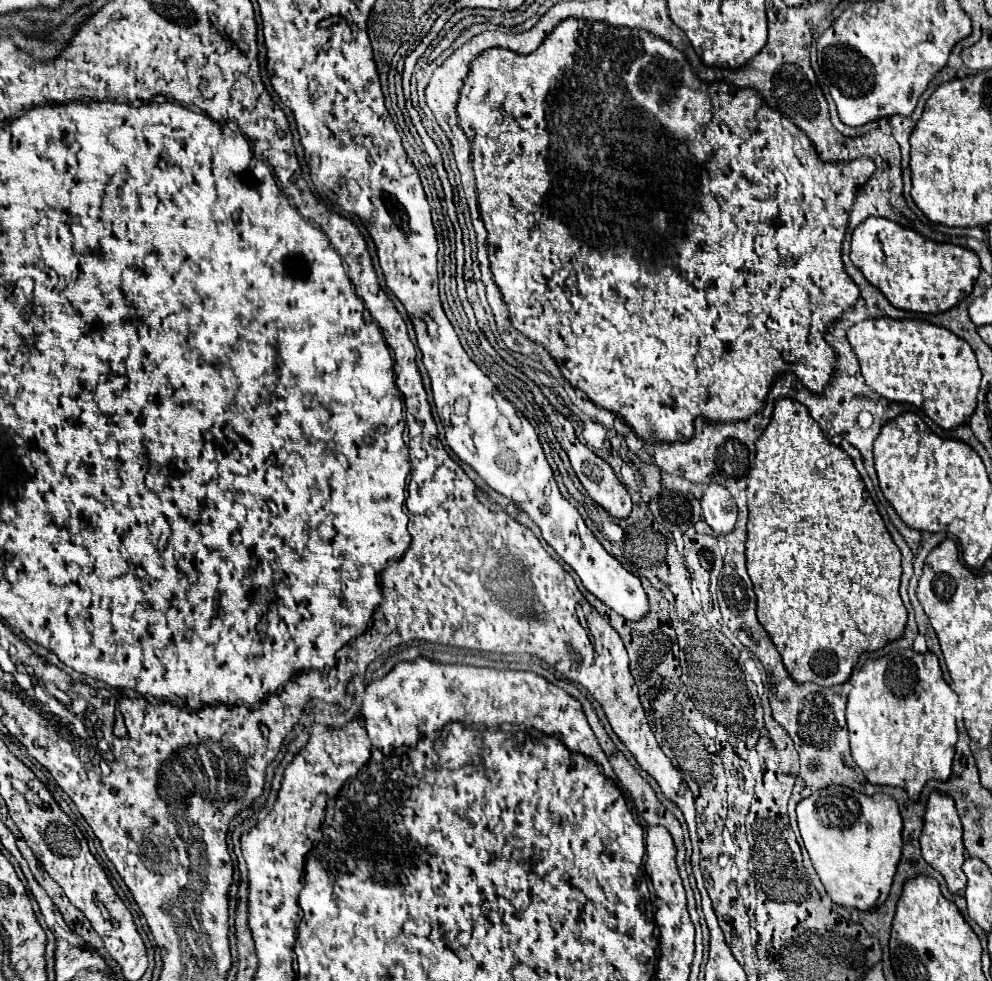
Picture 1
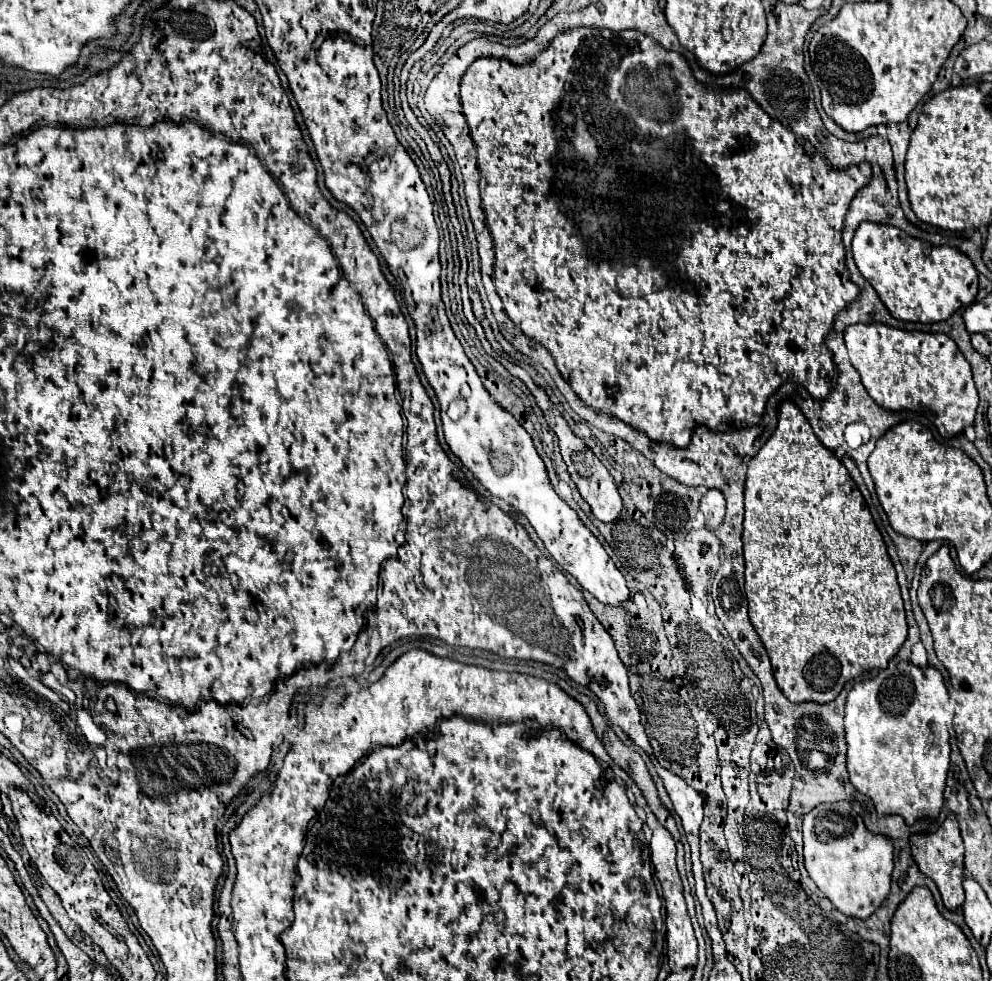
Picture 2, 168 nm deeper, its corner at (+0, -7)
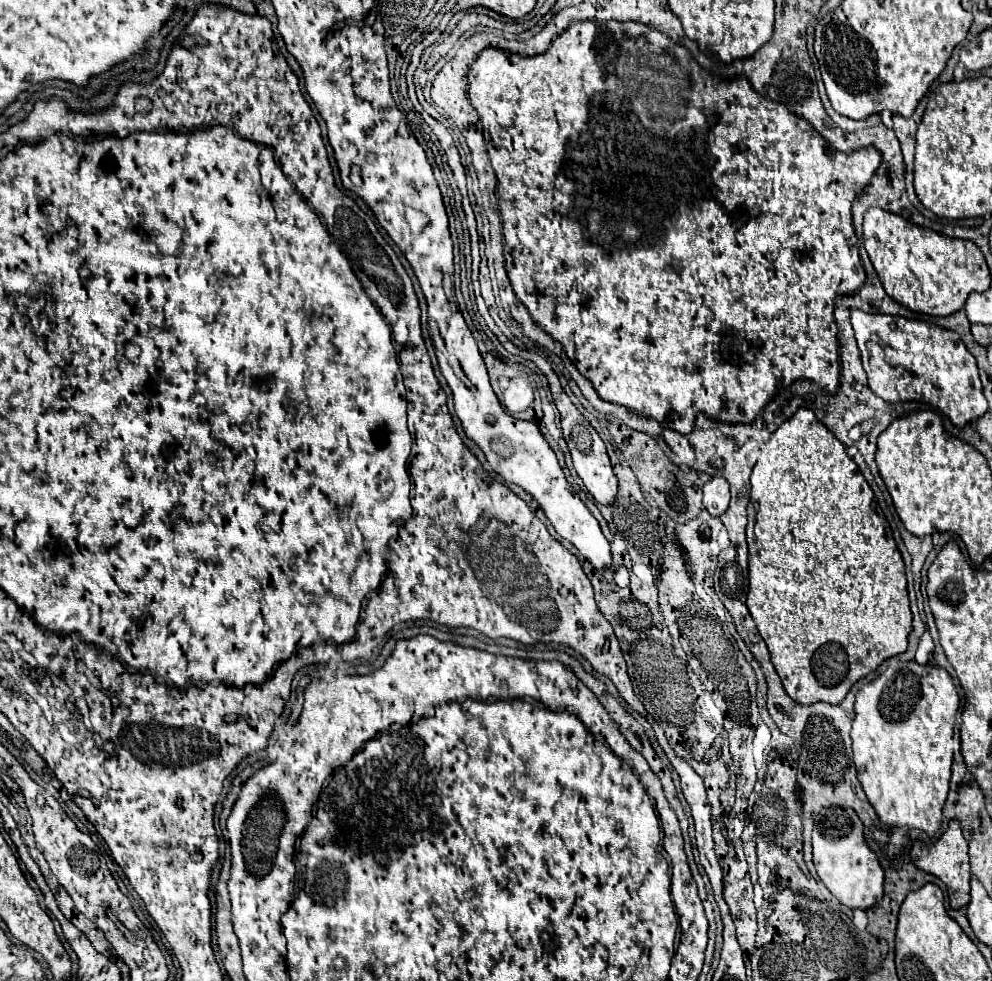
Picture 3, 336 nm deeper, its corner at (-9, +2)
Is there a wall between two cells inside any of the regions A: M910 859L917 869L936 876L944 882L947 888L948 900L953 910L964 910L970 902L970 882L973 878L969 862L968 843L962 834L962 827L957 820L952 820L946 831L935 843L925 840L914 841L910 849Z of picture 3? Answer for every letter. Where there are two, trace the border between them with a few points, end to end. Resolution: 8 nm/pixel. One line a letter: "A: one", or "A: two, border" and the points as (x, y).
A: one

